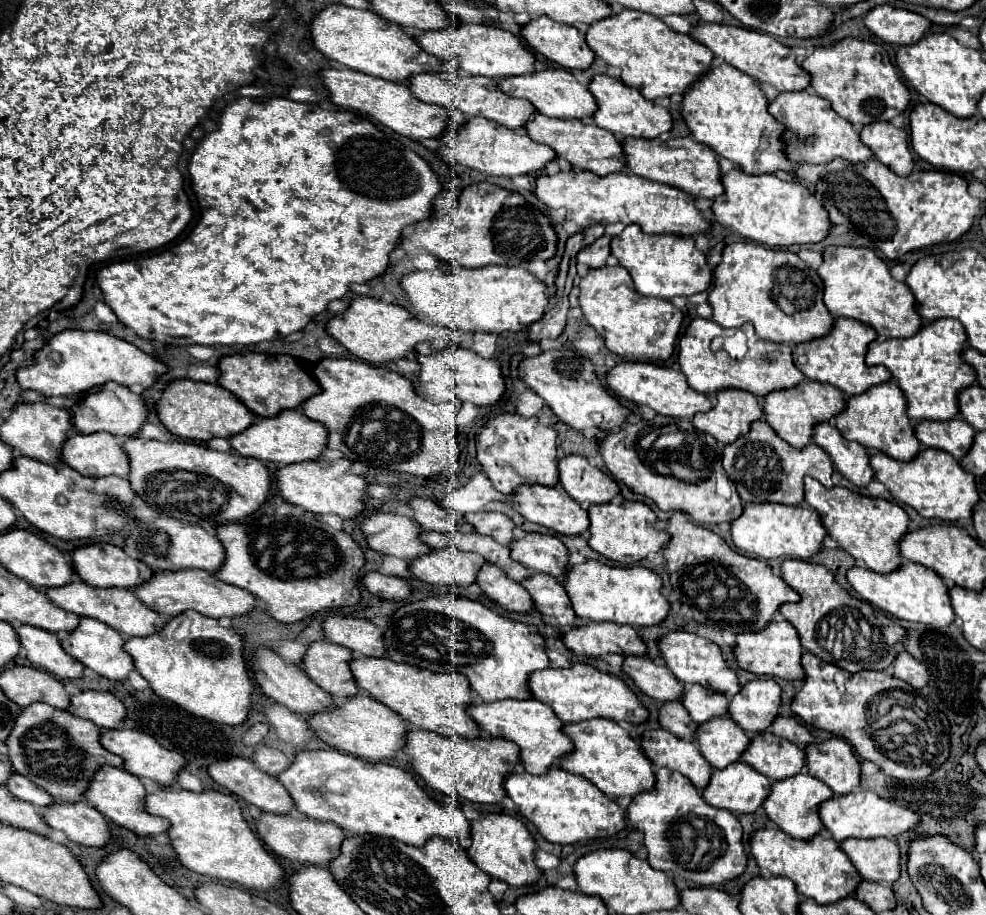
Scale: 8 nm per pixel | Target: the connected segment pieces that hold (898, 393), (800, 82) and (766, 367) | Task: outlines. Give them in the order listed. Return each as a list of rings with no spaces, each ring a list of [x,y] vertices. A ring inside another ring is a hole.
[[[895,381],[879,383],[861,395],[849,397],[845,403],[845,409],[839,415],[835,415],[833,421],[847,441],[857,441],[867,449],[883,451],[889,457],[899,461],[911,461],[921,449],[921,443],[917,441],[913,425],[909,423],[909,417],[905,411],[903,391],[897,387]]]
[[[697,21],[689,35],[709,47],[715,57],[723,59],[725,63],[737,67],[739,71],[753,77],[757,83],[769,83],[771,87],[779,91],[803,91],[807,89],[811,75],[805,73],[805,69],[797,63],[797,57],[789,57],[789,47],[781,45],[775,37],[747,29],[747,27],[735,27],[735,25],[723,25],[723,23],[707,23]]]
[[[701,317],[693,319],[687,325],[683,337],[679,339],[679,357],[677,359],[679,359],[681,371],[687,377],[691,389],[695,389],[699,393],[717,393],[721,389],[745,389],[757,397],[763,397],[763,395],[771,393],[773,389],[789,389],[805,379],[805,375],[793,365],[789,345],[763,341],[763,339],[757,339],[755,335],[751,335],[747,341],[749,351],[743,359],[731,359],[723,349],[713,351],[709,347],[713,337],[729,335],[729,333],[733,333],[733,331],[723,329],[717,323],[713,323],[709,319],[701,319]]]

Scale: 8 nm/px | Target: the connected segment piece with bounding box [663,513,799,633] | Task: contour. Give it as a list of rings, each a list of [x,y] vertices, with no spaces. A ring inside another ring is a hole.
[[[675,513],[669,519],[669,523],[665,525],[665,531],[671,537],[663,549],[671,587],[681,591],[681,601],[685,605],[689,605],[689,609],[693,611],[693,617],[697,621],[715,625],[719,629],[727,629],[731,633],[761,631],[773,619],[773,613],[779,609],[781,603],[799,601],[799,595],[781,577],[773,575],[771,567],[765,561],[759,561],[759,559],[753,559],[753,557],[733,551],[719,535],[715,535],[711,529],[705,529],[705,527],[693,523],[687,515]]]

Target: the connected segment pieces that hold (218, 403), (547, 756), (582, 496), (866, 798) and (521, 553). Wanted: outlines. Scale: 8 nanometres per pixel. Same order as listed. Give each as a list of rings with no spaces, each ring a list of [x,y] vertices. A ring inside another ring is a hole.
[[[175,379],[171,381],[161,399],[155,403],[155,411],[159,421],[177,437],[191,441],[207,441],[213,437],[231,437],[241,433],[251,425],[253,417],[243,403],[239,403],[229,391],[221,389],[215,383],[201,383],[191,379]]]
[[[505,699],[497,703],[471,703],[467,705],[467,713],[473,717],[473,721],[479,725],[481,731],[493,735],[493,737],[505,737],[519,745],[519,757],[521,757],[521,767],[527,773],[533,775],[543,775],[549,767],[557,767],[559,759],[567,755],[573,745],[569,737],[561,733],[561,719],[553,713],[553,709],[537,699]]]
[[[579,455],[559,459],[559,483],[583,507],[607,503],[619,493],[617,483],[609,475]]]
[[[851,791],[847,795],[835,795],[819,805],[819,817],[823,823],[823,829],[831,833],[835,841],[845,841],[849,837],[855,839],[873,839],[873,837],[897,837],[899,833],[913,829],[919,821],[919,815],[913,813],[907,807],[899,807],[891,801],[885,801],[877,797],[871,791]]]
[[[525,533],[525,537],[513,539],[509,549],[511,557],[523,563],[531,573],[549,573],[553,577],[561,577],[569,567],[567,549],[553,535]]]

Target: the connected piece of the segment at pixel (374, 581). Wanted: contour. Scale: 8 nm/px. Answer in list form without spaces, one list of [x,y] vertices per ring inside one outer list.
[[[375,571],[363,575],[363,585],[371,595],[375,595],[379,599],[405,599],[411,591],[411,587],[405,579],[381,575]]]

